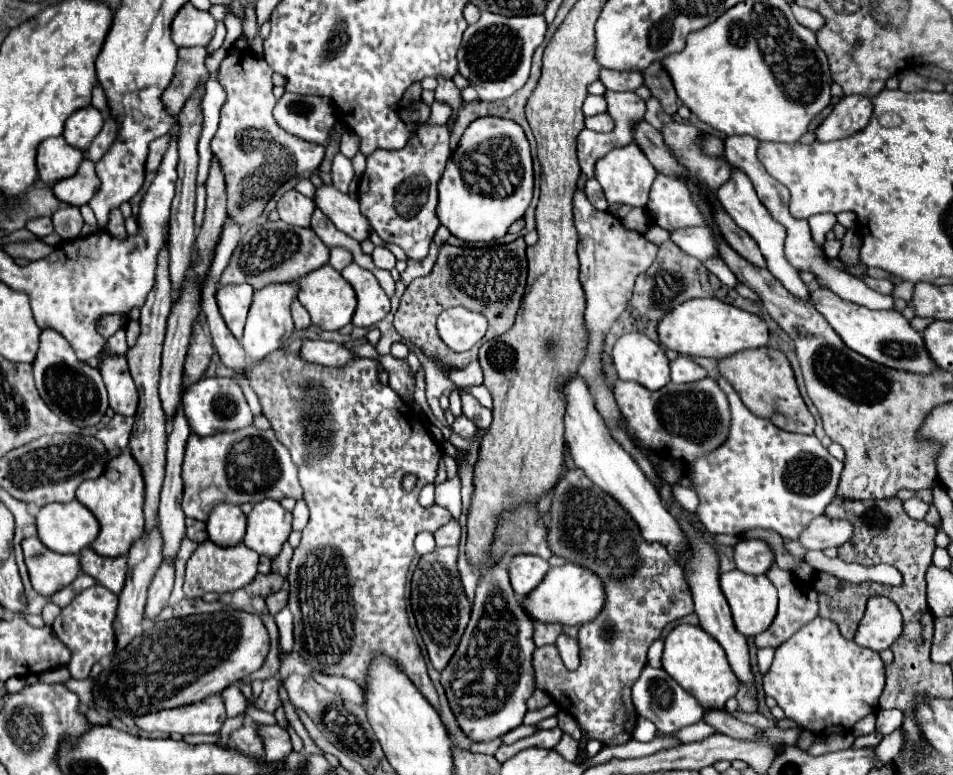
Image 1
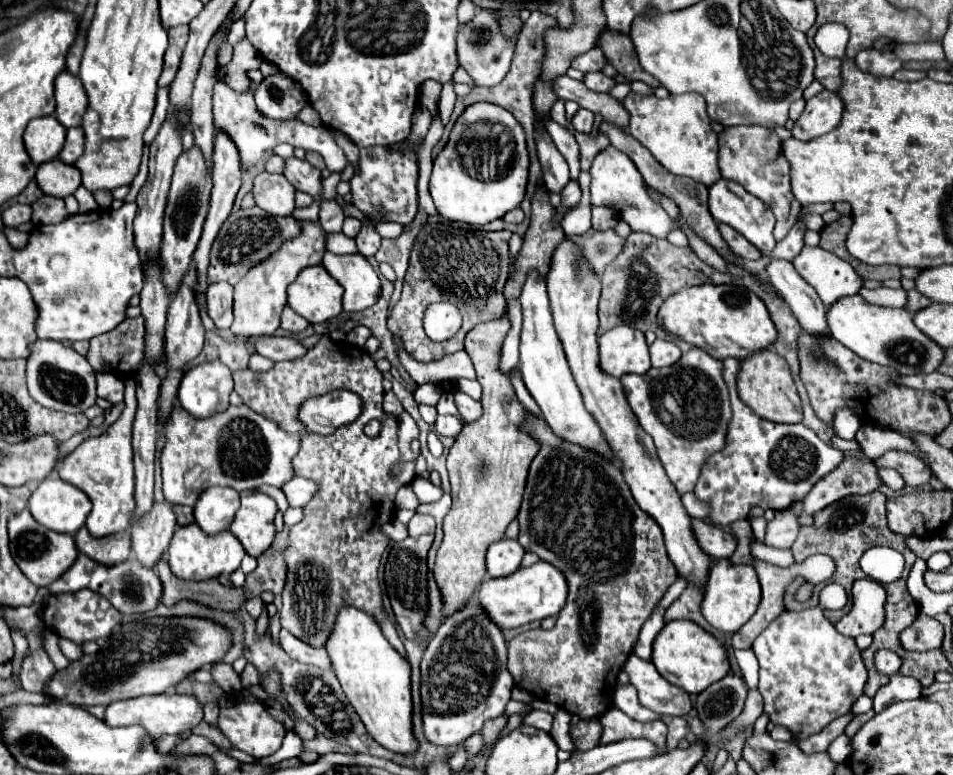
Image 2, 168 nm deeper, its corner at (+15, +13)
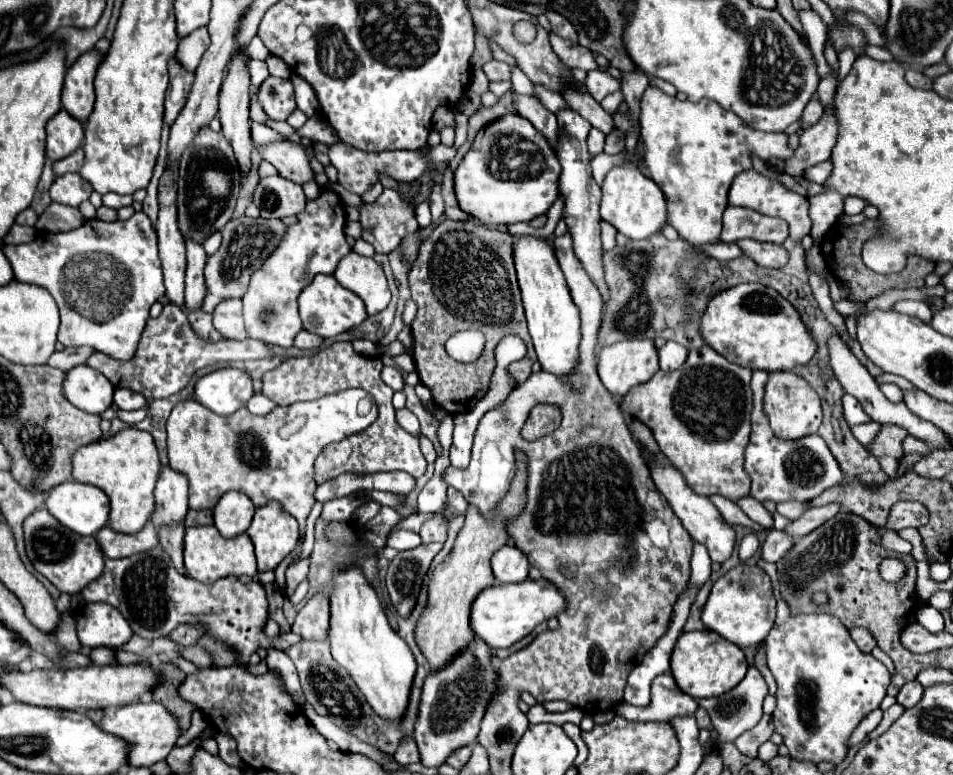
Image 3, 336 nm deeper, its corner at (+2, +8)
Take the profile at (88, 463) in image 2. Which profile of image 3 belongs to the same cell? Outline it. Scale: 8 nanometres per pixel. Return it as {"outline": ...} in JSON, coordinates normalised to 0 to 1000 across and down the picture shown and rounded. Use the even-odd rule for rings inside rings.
{"outline":[[[130,552],[115,565],[84,575],[76,586],[76,614],[80,622],[92,622],[107,630],[115,643],[115,679],[130,689],[143,689],[162,661],[162,627],[168,612],[168,594],[157,557]]]}

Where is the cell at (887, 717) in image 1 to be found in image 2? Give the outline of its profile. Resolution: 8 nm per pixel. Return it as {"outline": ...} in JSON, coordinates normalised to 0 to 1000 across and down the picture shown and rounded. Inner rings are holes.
{"outline":[[[941,871],[929,886],[924,886],[920,892],[920,897],[916,899],[916,917],[924,920],[924,917],[929,917],[933,910],[937,910],[941,905],[962,902],[964,897],[966,897],[966,884],[962,884],[960,876]]]}

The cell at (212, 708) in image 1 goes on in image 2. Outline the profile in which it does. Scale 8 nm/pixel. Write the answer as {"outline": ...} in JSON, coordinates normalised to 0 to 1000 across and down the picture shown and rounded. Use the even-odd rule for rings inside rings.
{"outline":[[[188,894],[152,897],[152,899],[144,899],[144,902],[123,905],[110,915],[110,933],[114,933],[116,938],[150,935],[161,954],[167,954],[171,946],[186,948],[192,943],[200,943],[211,930],[213,930],[213,910],[203,897],[188,897]]]}

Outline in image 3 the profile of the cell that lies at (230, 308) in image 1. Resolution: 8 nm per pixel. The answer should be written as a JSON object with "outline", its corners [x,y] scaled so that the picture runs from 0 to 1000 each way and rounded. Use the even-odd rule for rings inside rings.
{"outline":[[[235,387],[225,400],[225,423],[241,439],[256,439],[258,425],[254,413],[254,387]]]}

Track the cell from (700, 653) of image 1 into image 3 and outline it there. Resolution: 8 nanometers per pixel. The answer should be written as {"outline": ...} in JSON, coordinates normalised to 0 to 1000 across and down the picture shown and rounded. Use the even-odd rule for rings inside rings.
{"outline":[[[745,813],[714,818],[705,839],[705,872],[709,883],[716,888],[716,893],[724,895],[730,903],[762,895],[779,880],[783,867],[785,854],[781,841],[772,831],[766,831],[764,826]]]}

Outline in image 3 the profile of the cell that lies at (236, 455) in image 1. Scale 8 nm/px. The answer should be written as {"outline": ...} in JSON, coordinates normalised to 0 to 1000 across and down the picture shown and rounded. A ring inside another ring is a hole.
{"outline":[[[363,503],[363,506],[355,506],[350,511],[340,511],[340,514],[334,514],[327,519],[311,519],[300,526],[290,526],[279,537],[267,537],[260,532],[260,526],[254,526],[243,537],[229,537],[222,529],[218,529],[216,524],[208,521],[206,516],[187,519],[180,526],[180,534],[176,539],[176,591],[178,591],[178,601],[183,606],[191,606],[197,614],[197,622],[199,622],[197,653],[201,658],[214,658],[214,655],[222,658],[227,653],[229,643],[241,632],[256,635],[269,653],[277,653],[283,645],[294,648],[296,658],[302,661],[304,666],[308,666],[315,676],[315,702],[306,720],[306,728],[313,725],[317,717],[317,702],[319,702],[319,692],[321,692],[321,668],[332,648],[332,643],[329,643],[329,632],[332,632],[329,594],[332,594],[334,583],[338,583],[340,575],[361,568],[363,563],[386,552],[395,542],[392,524],[386,534],[376,532],[376,519],[380,514],[384,514],[384,506]]]}

